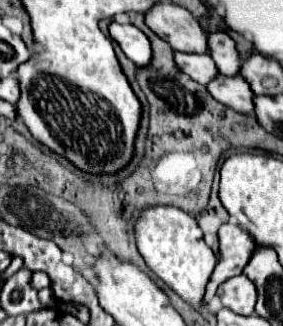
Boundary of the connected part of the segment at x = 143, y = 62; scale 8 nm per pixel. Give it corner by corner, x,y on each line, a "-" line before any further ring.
111,23
109,25
109,33
111,37
119,43
121,51
137,65
137,67
147,67
153,59
153,51
151,51
151,43
145,37
145,33
141,29
137,29
135,25
119,25
119,23

